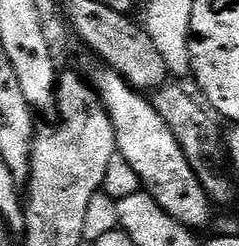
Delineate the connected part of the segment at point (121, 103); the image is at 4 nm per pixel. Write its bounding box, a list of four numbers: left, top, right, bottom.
[93,70,212,230]

